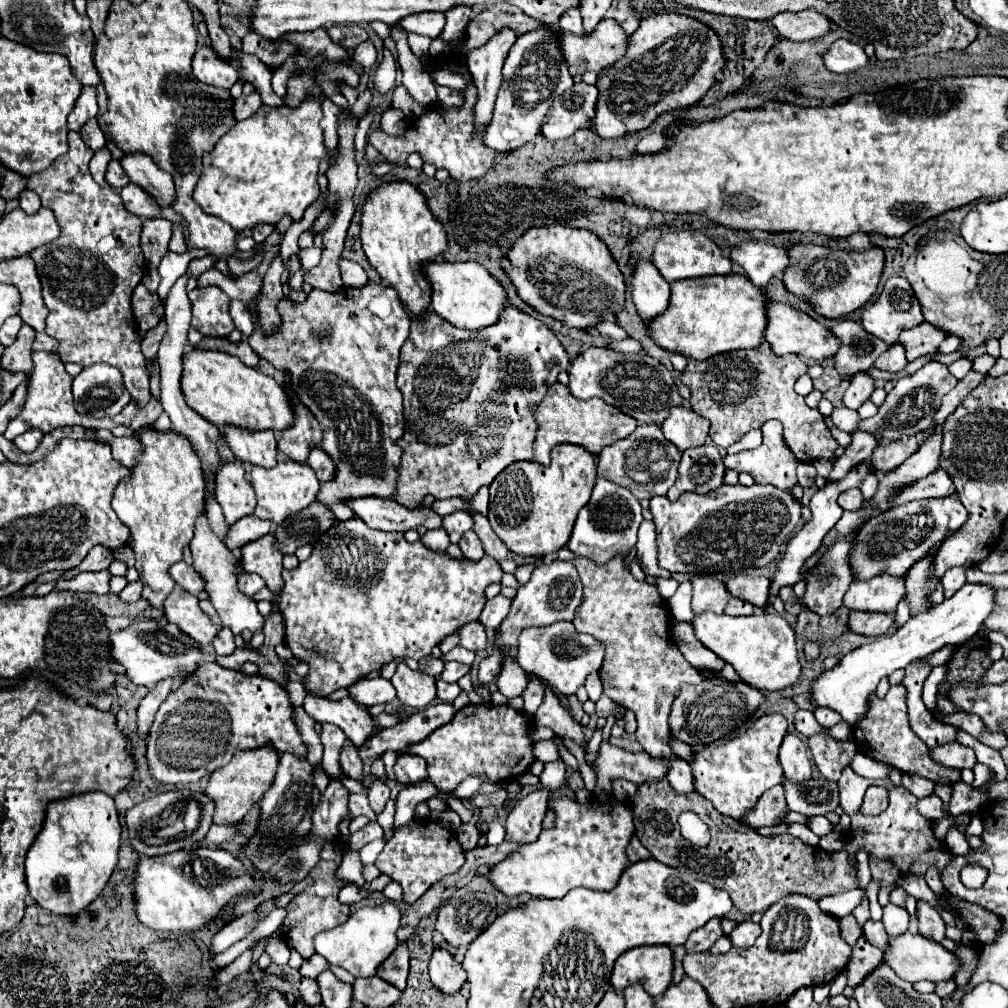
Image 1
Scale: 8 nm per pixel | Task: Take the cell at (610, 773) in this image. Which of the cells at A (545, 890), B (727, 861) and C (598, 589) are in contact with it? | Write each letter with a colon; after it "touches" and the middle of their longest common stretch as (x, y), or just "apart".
A: touches (602, 796)
B: touches (651, 779)
C: touches (658, 758)

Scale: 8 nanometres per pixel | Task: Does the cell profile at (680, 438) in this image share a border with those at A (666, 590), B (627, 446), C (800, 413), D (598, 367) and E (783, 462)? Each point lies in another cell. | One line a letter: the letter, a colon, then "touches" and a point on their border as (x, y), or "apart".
A: apart
B: touches (669, 441)
C: touches (703, 417)
D: touches (668, 412)
E: apart

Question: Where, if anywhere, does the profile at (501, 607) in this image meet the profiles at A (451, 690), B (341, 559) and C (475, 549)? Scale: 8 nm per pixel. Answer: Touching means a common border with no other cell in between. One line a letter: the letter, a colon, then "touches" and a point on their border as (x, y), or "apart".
A: apart
B: touches (481, 610)
C: apart

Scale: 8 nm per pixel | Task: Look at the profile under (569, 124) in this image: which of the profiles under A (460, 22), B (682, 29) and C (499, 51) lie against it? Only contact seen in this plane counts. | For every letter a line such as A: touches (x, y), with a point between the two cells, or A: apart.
A: apart
B: touches (595, 105)
C: apart

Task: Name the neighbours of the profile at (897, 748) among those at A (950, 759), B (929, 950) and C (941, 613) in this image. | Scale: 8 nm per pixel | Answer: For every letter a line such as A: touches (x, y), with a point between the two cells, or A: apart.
A: touches (942, 763)
B: apart
C: touches (866, 711)

